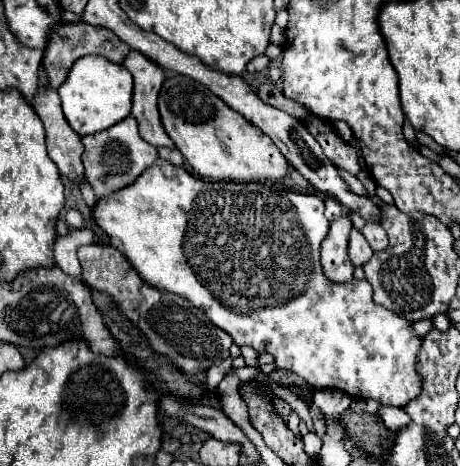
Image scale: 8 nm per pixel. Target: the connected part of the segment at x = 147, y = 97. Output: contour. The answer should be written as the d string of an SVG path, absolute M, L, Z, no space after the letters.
M129 51L129 57L121 63L125 69L129 69L129 73L133 75L133 109L131 115L137 119L139 123L139 133L145 141L149 141L153 147L173 147L173 141L169 139L169 135L165 133L163 125L161 125L161 117L157 111L157 95L163 83L163 69L153 63L149 57L145 57L139 51Z

